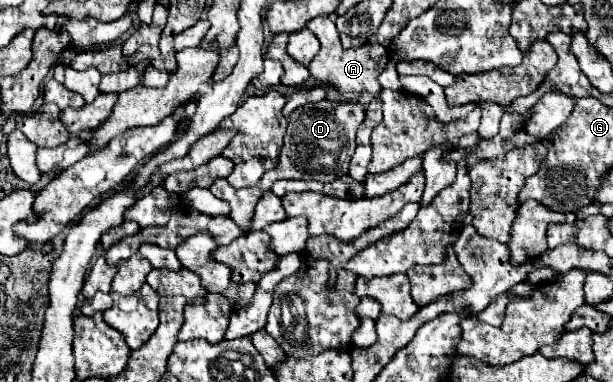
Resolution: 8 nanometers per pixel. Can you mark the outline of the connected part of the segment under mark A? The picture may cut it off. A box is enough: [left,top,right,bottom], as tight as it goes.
[307,17,389,97]

